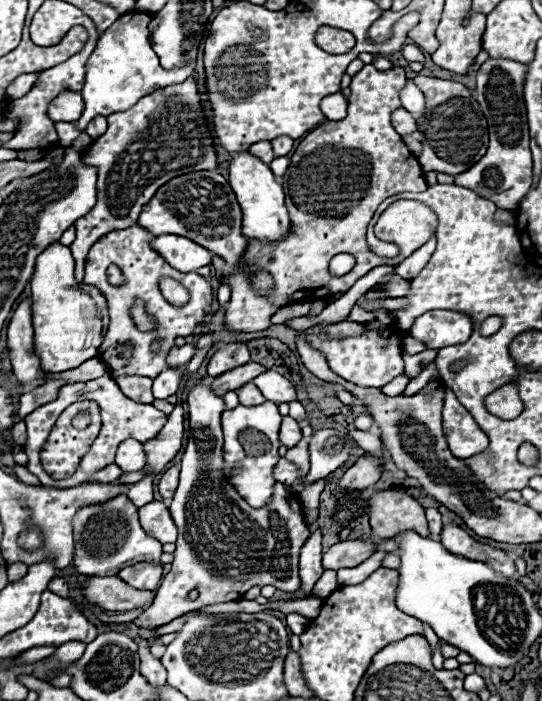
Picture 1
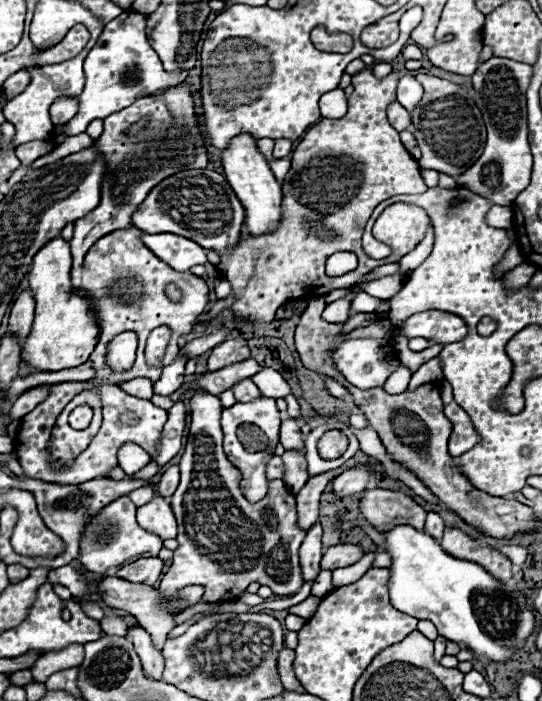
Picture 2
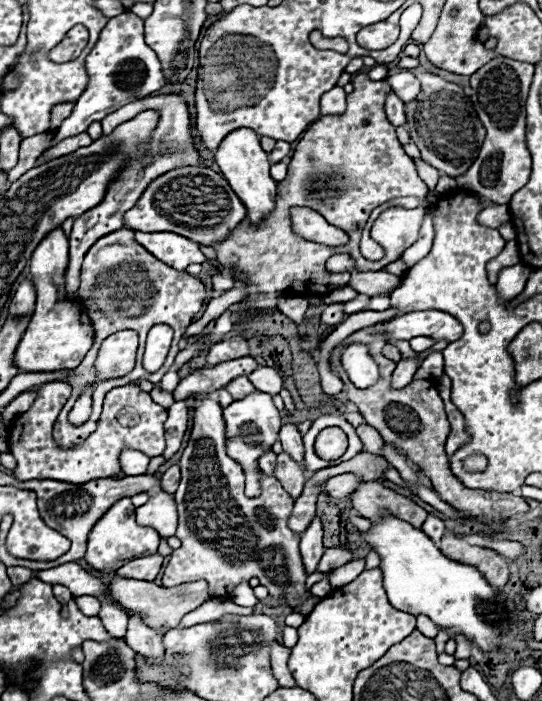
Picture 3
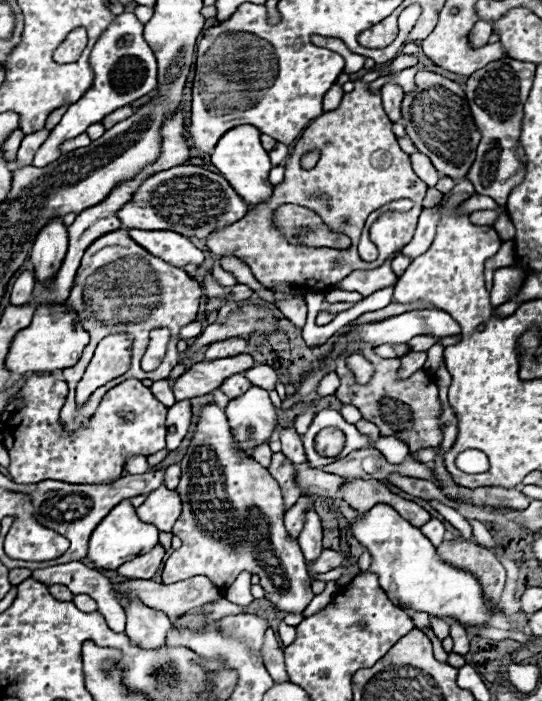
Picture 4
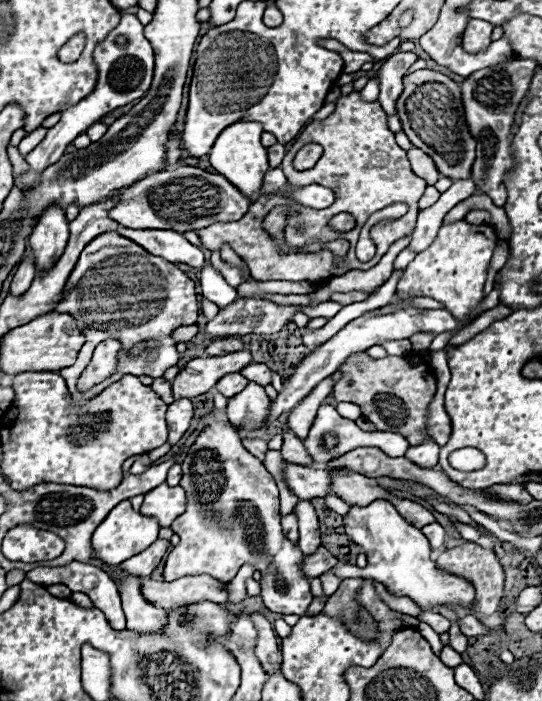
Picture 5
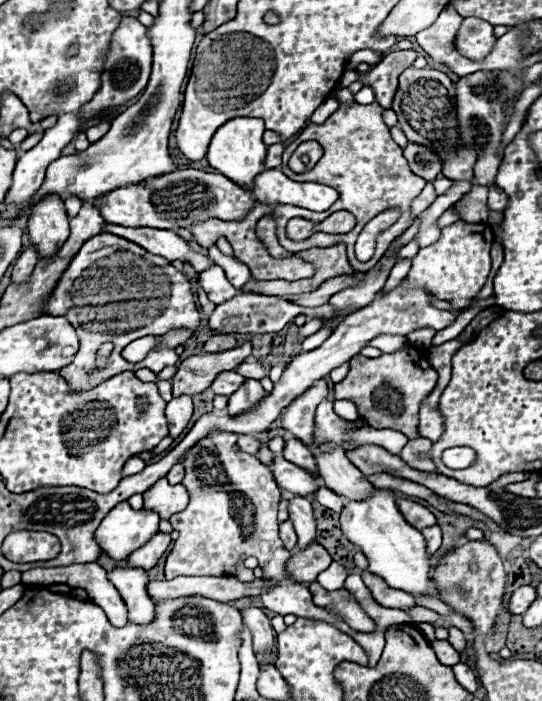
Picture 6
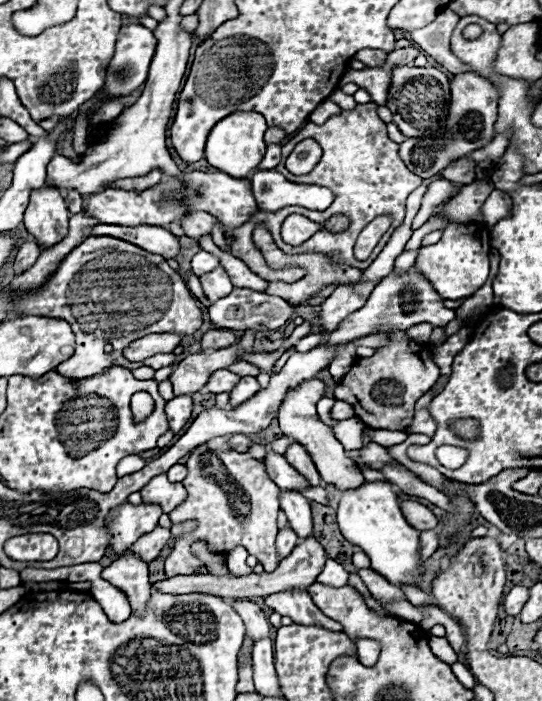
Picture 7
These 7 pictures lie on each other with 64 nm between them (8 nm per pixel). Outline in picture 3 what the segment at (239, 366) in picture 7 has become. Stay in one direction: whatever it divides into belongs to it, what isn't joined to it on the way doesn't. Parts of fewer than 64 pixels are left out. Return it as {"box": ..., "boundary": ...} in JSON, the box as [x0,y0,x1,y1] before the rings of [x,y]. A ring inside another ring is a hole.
{"box":[248,366,284,394],"boundary":[[[262,366],[262,368],[256,368],[254,372],[250,372],[248,380],[252,380],[254,388],[268,392],[268,394],[278,394],[284,386],[280,374],[274,368],[268,368],[268,366]]]}

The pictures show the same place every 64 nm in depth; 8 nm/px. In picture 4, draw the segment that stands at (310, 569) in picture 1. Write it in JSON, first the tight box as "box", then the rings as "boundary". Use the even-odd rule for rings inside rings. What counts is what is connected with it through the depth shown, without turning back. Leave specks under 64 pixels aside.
{"box":[298,510,322,564],"boundary":[[[306,510],[304,528],[298,536],[298,544],[300,544],[308,564],[314,562],[322,552],[322,528],[320,528],[320,518],[314,510]]]}

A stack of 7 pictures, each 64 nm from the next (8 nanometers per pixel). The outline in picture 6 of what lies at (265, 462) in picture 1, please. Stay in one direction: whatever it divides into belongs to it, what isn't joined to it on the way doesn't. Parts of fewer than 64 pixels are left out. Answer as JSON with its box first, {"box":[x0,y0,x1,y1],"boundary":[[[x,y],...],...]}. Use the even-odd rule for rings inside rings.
{"box":[228,378,264,416],"boundary":[[[248,378],[232,396],[230,396],[230,402],[228,402],[228,412],[232,416],[252,408],[260,398],[264,396],[264,388],[260,386],[258,380],[254,378]]]}

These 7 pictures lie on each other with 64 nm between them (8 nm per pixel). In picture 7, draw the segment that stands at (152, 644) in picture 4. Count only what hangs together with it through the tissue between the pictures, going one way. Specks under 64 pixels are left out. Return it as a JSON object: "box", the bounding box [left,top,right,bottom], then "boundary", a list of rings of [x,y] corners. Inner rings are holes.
{"box":[100,550,152,612],"boundary":[[[128,550],[106,566],[100,576],[128,596],[132,612],[144,612],[144,604],[152,592],[152,584],[148,582],[148,564],[144,560]]]}

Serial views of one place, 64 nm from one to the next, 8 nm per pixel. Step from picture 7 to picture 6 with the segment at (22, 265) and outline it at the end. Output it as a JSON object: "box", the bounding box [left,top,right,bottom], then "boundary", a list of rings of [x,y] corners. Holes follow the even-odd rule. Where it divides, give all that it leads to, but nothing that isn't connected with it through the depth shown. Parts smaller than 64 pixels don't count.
{"box":[12,246,38,282],"boundary":[[[30,246],[30,248],[26,248],[26,250],[22,250],[20,252],[20,256],[16,258],[16,262],[14,262],[14,270],[12,270],[12,282],[26,282],[28,280],[28,276],[32,274],[32,270],[34,270],[34,266],[36,266],[36,262],[38,262],[38,252],[36,252],[36,248],[34,246]]]}

